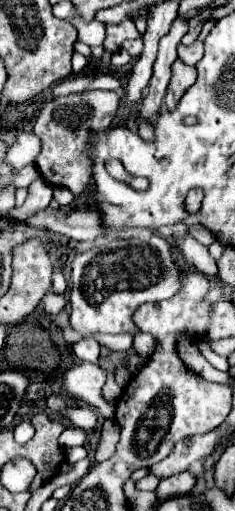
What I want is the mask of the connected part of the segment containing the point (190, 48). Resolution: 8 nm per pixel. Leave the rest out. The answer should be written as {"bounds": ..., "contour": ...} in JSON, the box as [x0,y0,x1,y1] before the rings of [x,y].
{"bounds":[178,39,204,65],"contour":[[[198,39],[194,41],[192,45],[182,45],[180,43],[180,49],[178,49],[178,57],[186,63],[186,65],[196,65],[204,55],[204,43]]]}

